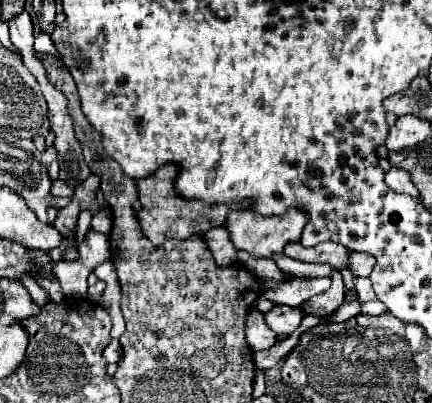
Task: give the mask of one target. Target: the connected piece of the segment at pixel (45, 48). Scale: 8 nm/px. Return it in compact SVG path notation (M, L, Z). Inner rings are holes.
M40 33L34 40L34 49L36 51L40 52L46 52L51 53L52 55L55 55L57 57L57 61L65 67L63 61L61 61L61 57L58 53L58 51L55 49L55 46L53 45L53 42L51 41L51 38L46 33Z

